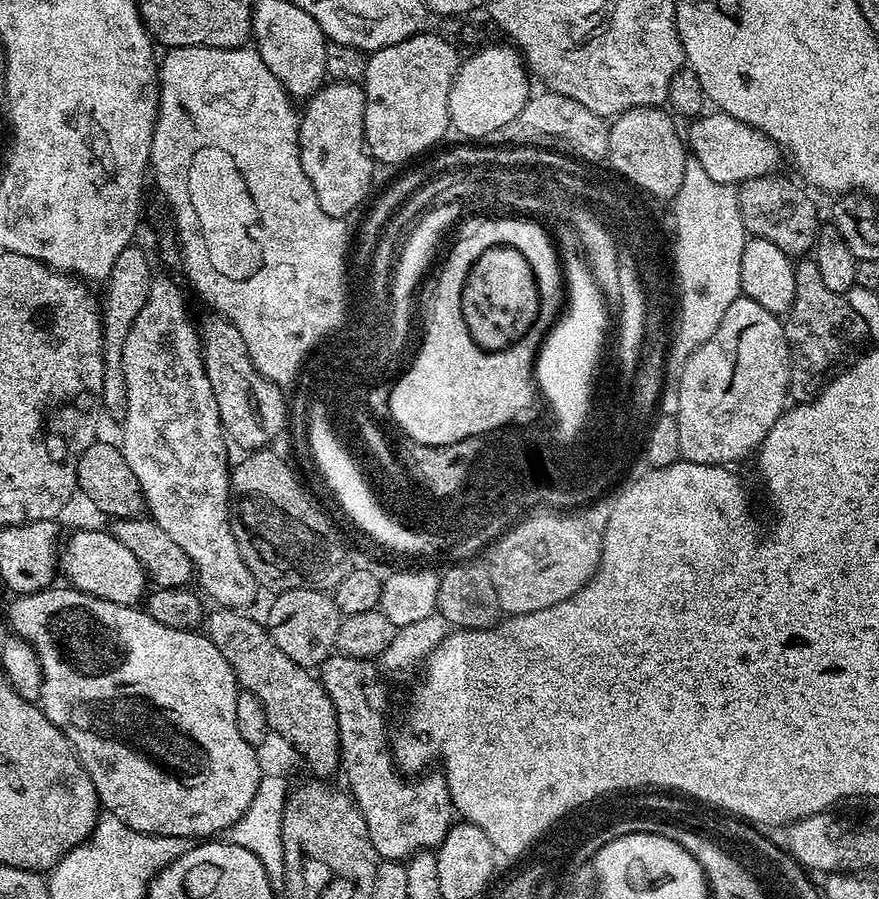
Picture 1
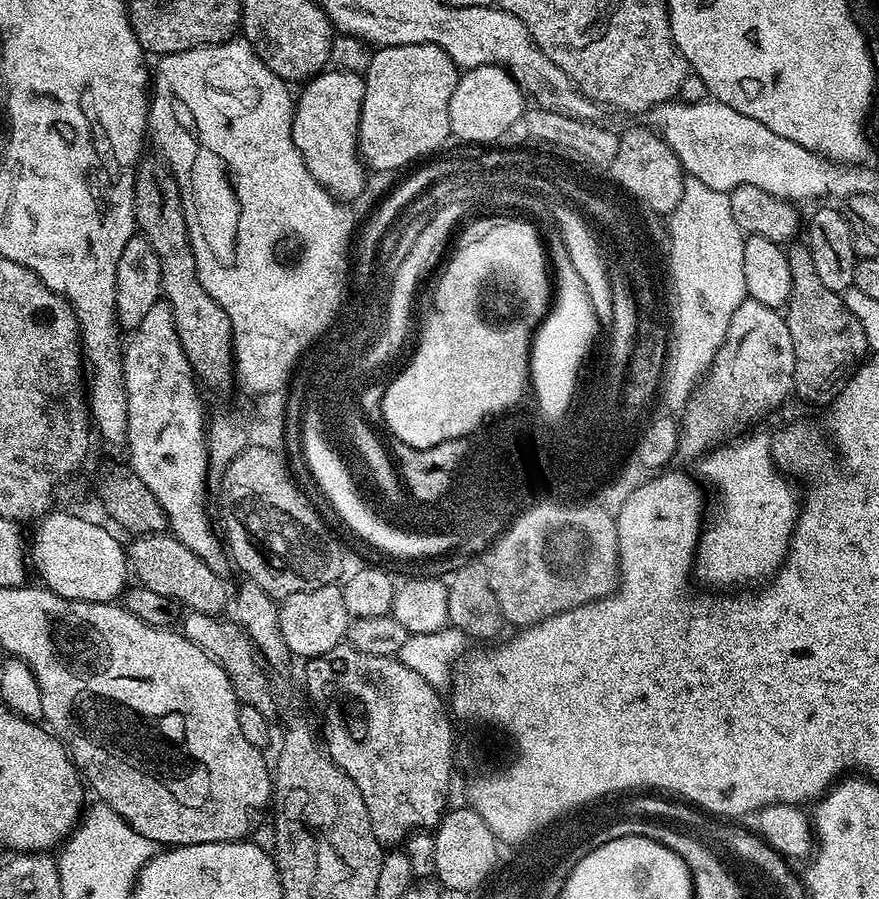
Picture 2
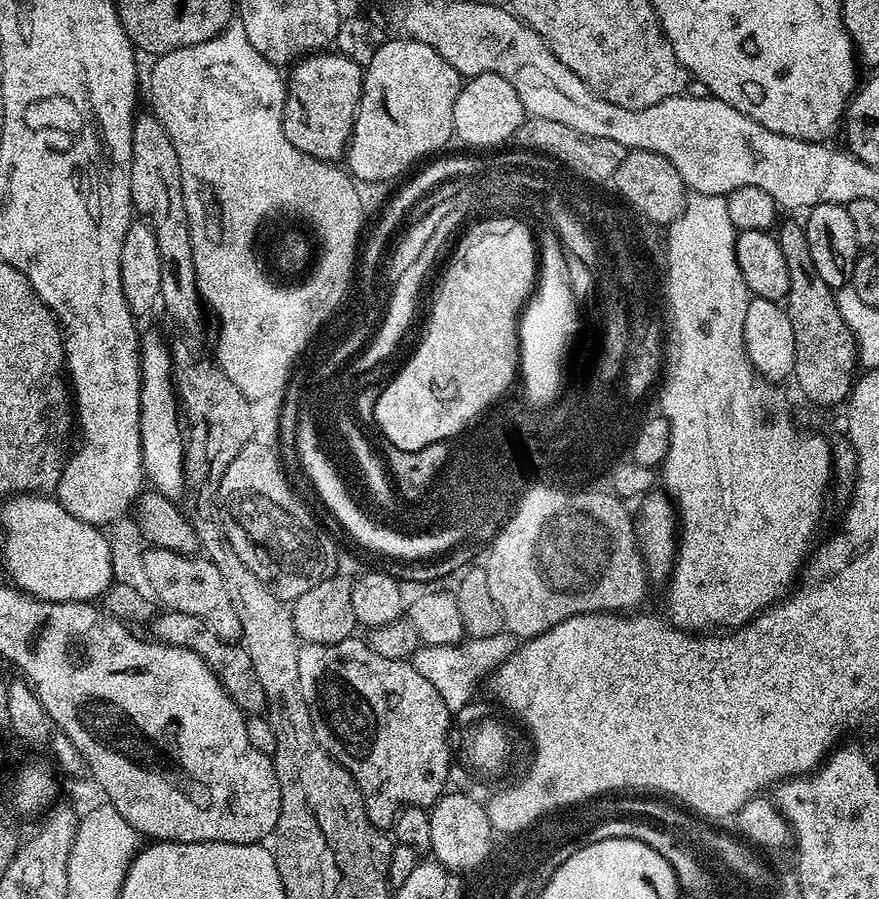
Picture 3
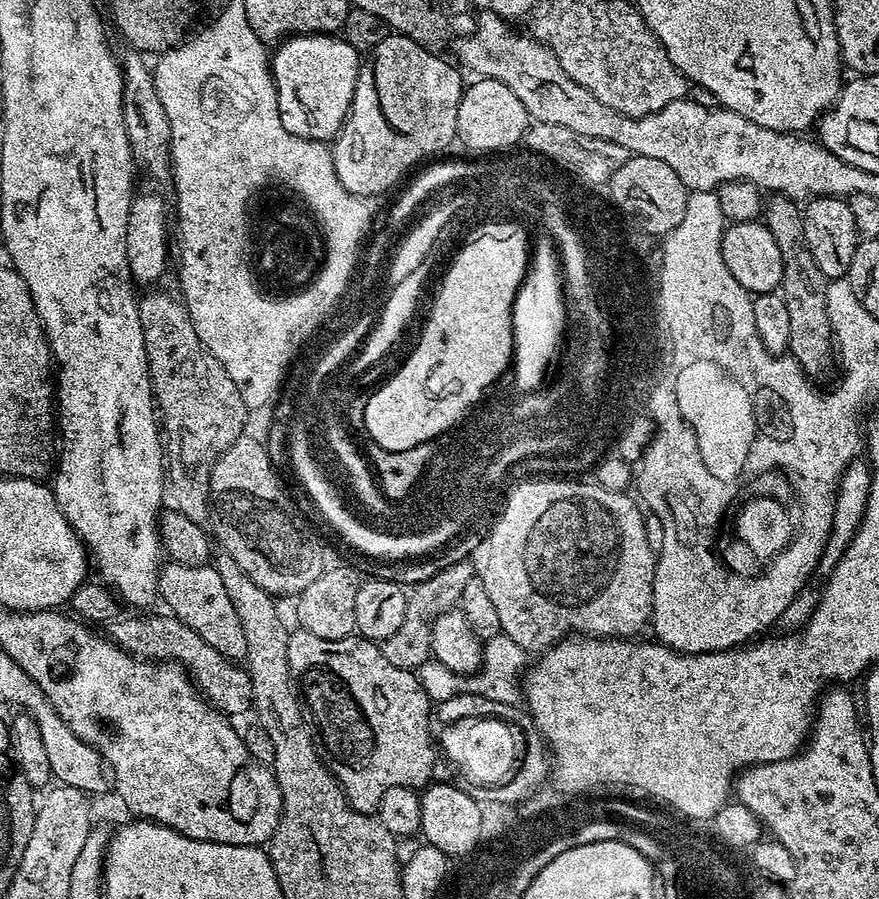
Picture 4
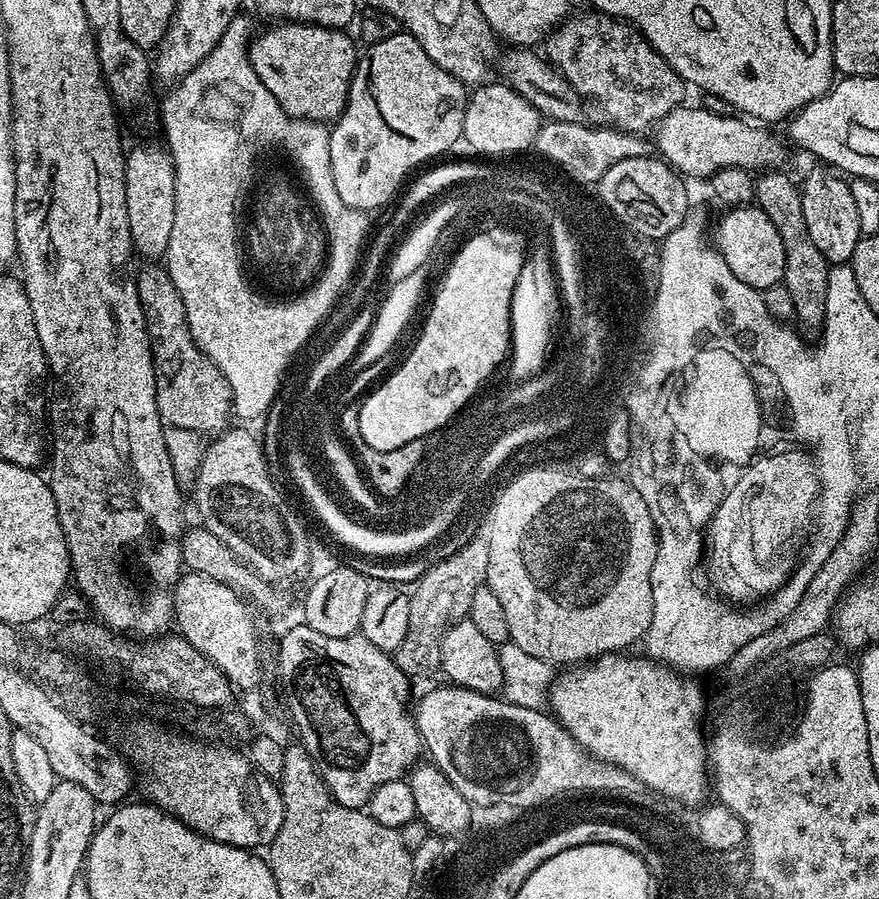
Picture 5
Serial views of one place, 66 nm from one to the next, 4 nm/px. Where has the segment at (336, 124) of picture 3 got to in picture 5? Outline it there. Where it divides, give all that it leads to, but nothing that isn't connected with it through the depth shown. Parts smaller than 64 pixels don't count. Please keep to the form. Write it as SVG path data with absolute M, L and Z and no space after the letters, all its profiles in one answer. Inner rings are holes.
M276 22L271 26L273 28L266 29L251 41L248 50L250 62L258 78L262 78L262 86L278 98L288 116L317 122L337 120L344 112L352 76L356 72L357 41L352 41L347 31L317 24Z

